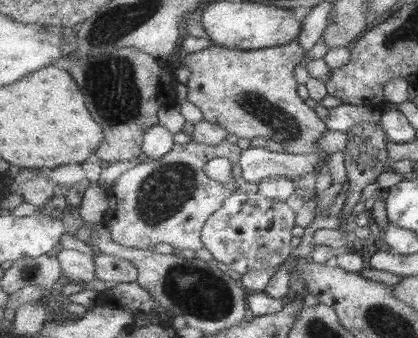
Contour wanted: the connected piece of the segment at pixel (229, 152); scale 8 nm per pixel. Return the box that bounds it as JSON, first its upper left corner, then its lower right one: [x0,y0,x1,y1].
[103,139,242,251]

